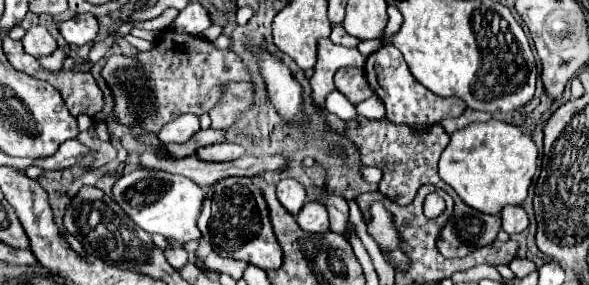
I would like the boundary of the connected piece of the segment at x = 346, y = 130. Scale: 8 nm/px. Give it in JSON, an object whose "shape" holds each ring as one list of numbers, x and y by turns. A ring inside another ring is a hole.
{"shape":[[332,113,326,117,326,125,330,131,348,137,356,145,362,165,376,165,382,169,384,175,378,183,378,189,390,201,408,205,414,201,420,185,424,183,432,183,448,191,448,185,438,177,438,159,450,141,450,135,442,129,442,125,430,125,424,131,412,131,410,127,396,127,394,123,388,123,388,119,368,121,366,117,356,115,354,119,344,121]]}

